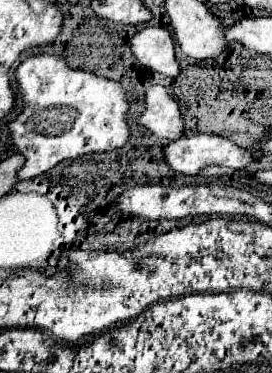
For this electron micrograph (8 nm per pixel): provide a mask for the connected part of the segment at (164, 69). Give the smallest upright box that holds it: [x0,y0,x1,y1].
[131,27,179,77]

